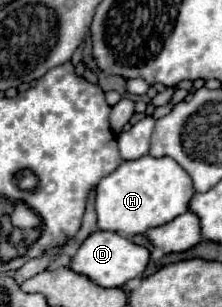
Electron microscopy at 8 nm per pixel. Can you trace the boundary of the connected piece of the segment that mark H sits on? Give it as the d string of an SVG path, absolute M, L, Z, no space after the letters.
M144 155L134 161L124 161L116 171L106 175L98 187L96 187L96 215L98 215L98 227L102 231L114 231L114 233L124 233L124 235L138 235L144 233L152 227L160 227L178 215L188 211L188 199L194 195L192 189L192 179L188 179L188 173L168 157L150 157Z

